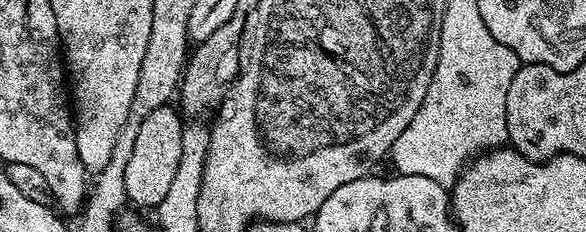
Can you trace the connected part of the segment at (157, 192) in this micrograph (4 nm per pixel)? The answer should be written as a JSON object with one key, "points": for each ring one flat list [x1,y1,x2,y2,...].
{"points":[[172,104,159,107,159,111,151,111,151,115,147,115,143,123,139,123,139,133,135,135,135,147,131,150,131,159,127,159,125,172,130,206,152,210,159,203,163,203,163,198,167,196,167,190,175,179,175,171,179,171,184,130,182,114]]}

